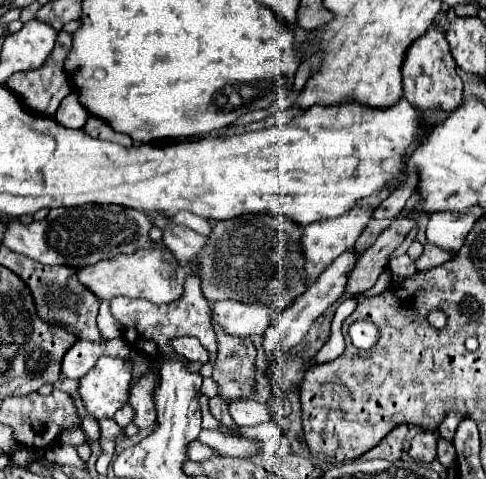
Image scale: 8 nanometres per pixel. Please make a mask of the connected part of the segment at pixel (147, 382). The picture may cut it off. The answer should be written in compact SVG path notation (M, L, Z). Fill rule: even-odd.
M145 375L133 389L131 389L131 407L135 411L133 423L139 429L157 425L157 411L155 411L155 401L153 401L153 385L155 385L155 377L153 375Z

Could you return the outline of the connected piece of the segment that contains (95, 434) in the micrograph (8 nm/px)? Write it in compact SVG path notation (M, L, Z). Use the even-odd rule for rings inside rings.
M87 415L87 417L81 421L81 427L85 429L89 441L97 441L97 439L99 439L99 423L97 423L95 417L89 417L89 415Z

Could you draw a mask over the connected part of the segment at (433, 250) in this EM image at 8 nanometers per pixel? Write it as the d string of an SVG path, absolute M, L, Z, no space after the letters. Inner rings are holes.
M427 243L423 253L421 253L421 257L415 261L415 265L417 265L417 269L429 269L429 267L437 267L437 265L449 261L451 257L453 255L449 255L449 253L441 251L439 247L433 247L433 245Z

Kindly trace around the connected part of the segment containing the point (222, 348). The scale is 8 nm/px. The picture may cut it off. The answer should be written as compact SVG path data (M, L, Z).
M215 325L217 335L217 361L213 367L213 379L219 383L219 395L231 399L243 399L255 385L255 355L257 349L249 337L227 335Z

